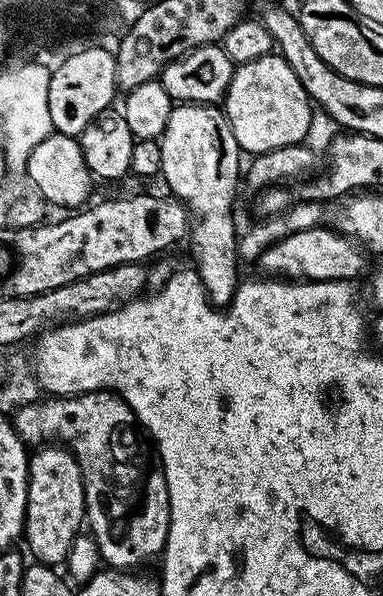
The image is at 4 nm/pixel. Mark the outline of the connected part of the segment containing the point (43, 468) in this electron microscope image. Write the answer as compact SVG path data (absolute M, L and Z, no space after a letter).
M41 447L29 459L29 486L25 508L24 544L29 544L34 562L57 567L68 558L73 540L85 521L85 488L81 468L64 447Z

